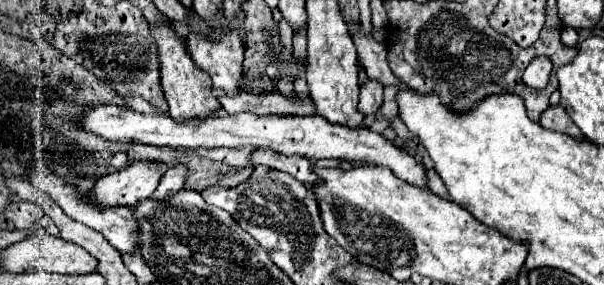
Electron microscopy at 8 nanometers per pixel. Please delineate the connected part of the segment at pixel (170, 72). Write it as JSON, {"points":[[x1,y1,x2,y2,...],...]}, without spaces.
{"points":[[160,23,160,25,150,25,150,33,156,39,158,45,158,57,160,57,160,85,164,91,164,97,170,107,170,117,176,121,184,119,194,119,194,117,208,117,208,115,218,115,222,111,218,99,212,95,212,81,210,77,202,71,196,69,186,45,180,41,176,31,172,29,170,23]]}

